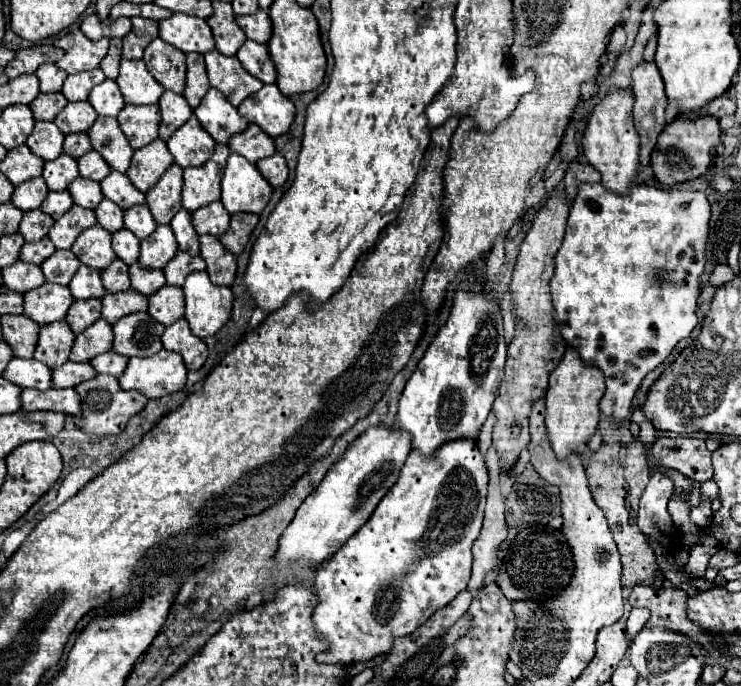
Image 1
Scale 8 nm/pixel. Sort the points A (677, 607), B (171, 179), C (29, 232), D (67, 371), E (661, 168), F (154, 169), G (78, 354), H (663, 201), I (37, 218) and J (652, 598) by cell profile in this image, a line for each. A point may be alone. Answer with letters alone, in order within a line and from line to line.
A J
B
C I
D
E
F
G
H

